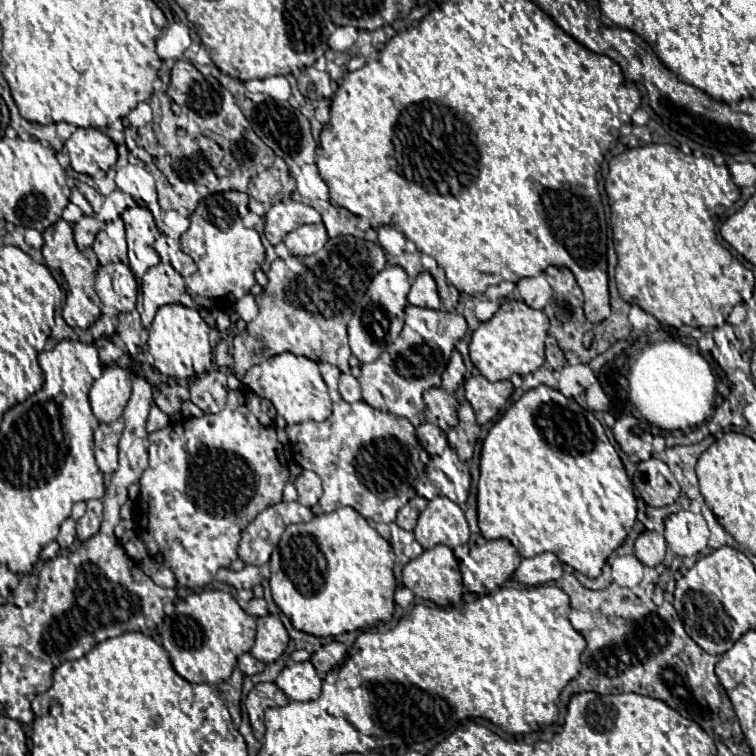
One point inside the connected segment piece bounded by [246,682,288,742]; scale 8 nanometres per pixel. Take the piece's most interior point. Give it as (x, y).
(262, 696)

